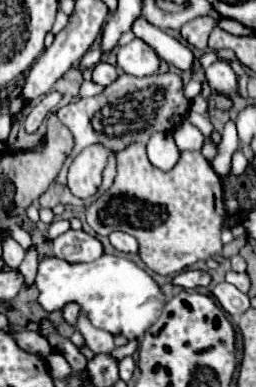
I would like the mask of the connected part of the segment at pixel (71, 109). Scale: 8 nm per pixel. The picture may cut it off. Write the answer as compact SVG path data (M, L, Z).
M127 73L119 75L117 81L113 81L109 87L105 87L103 93L89 97L89 99L81 99L81 101L73 101L65 107L61 107L57 111L59 121L69 127L69 131L75 137L75 147L71 151L71 155L67 157L67 161L63 163L63 169L59 171L59 175L55 177L55 181L49 185L49 189L39 197L39 205L41 207L49 207L53 209L57 203L63 205L89 205L89 201L83 201L75 195L71 195L69 187L67 187L67 167L71 165L71 161L75 159L77 153L81 153L85 147L89 145L105 145L107 149L111 149L113 153L127 149L131 143L147 143L149 137L157 131L171 131L175 125L179 125L187 113L189 113L189 99L183 93L183 79L177 73L157 73L151 77L131 77Z

